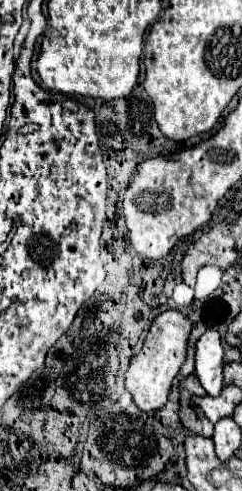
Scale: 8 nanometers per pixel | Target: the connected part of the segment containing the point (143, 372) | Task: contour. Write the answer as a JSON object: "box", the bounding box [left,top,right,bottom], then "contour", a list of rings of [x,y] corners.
{"box":[126,308,192,412],"contour":[[[174,308],[164,310],[162,314],[158,314],[152,320],[150,330],[144,338],[144,346],[132,358],[130,368],[126,372],[126,390],[132,394],[132,398],[140,410],[152,412],[166,404],[168,392],[172,388],[172,380],[186,360],[186,344],[188,344],[190,330],[192,330],[190,318]]]}

